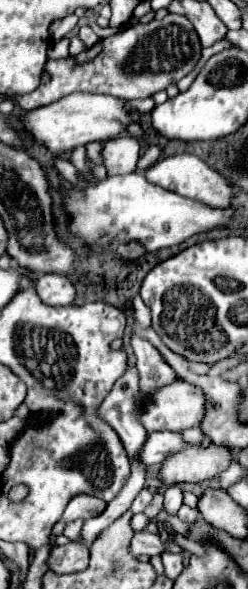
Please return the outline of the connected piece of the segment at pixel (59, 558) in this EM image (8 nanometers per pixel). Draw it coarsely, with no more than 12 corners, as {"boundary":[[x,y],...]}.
{"boundary":[[83,543],[53,547],[49,569],[79,573],[89,567]]}

